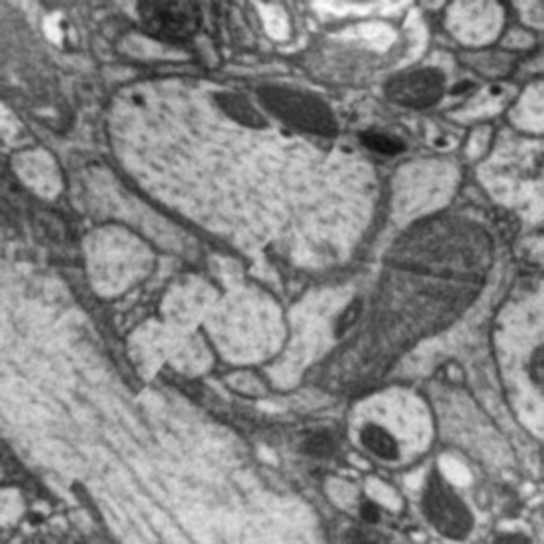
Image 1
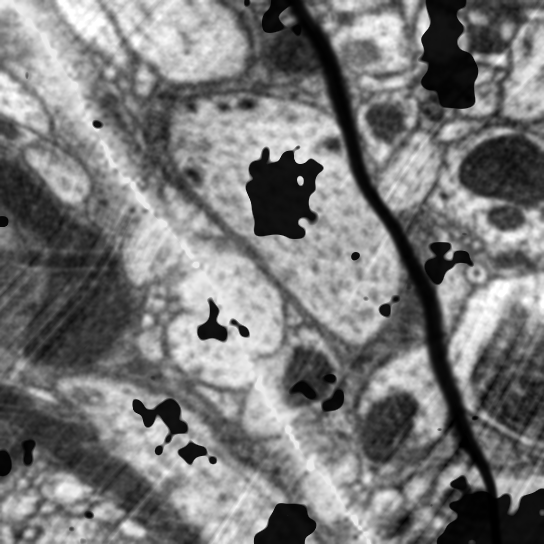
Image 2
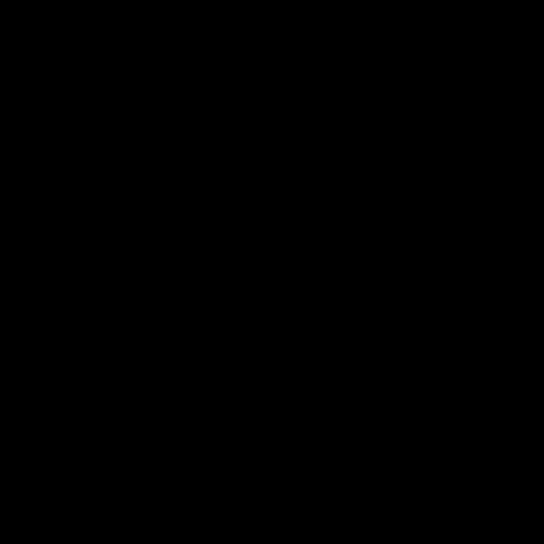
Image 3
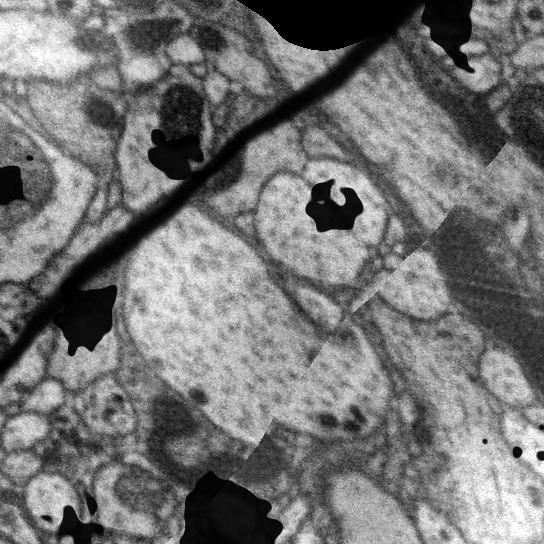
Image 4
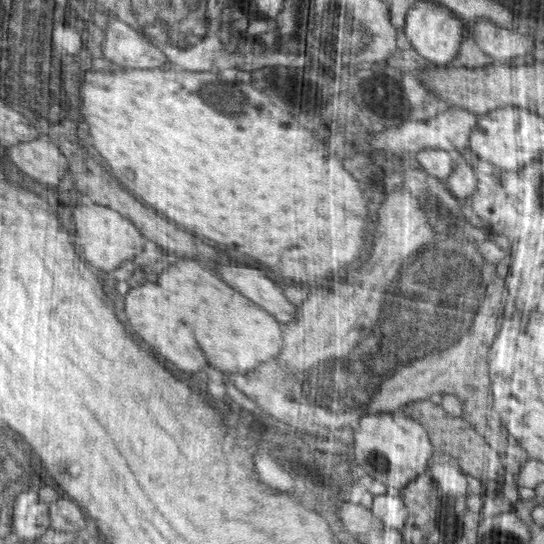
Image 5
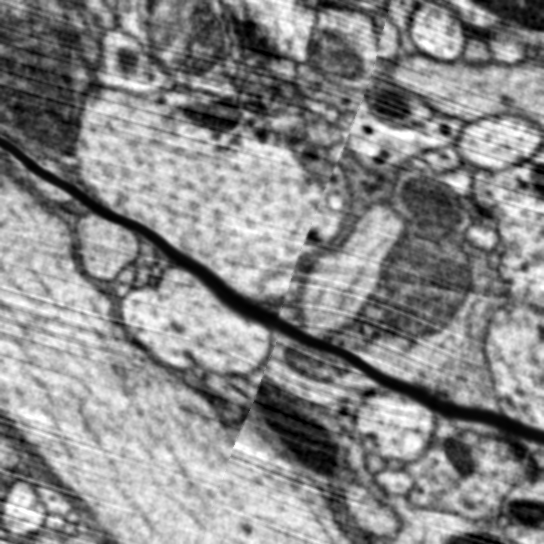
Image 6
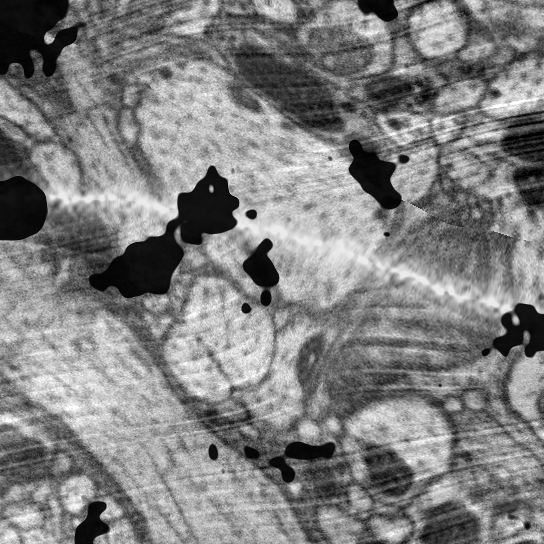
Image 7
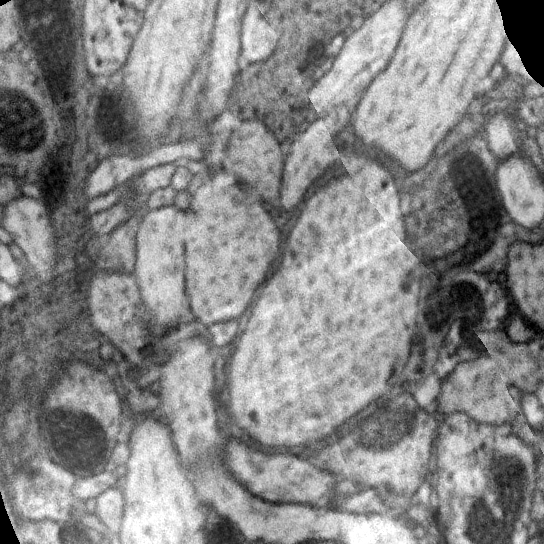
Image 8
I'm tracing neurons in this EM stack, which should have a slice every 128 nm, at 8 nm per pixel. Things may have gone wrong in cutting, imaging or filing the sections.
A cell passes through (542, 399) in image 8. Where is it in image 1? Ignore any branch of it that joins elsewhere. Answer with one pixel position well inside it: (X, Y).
(489, 102)

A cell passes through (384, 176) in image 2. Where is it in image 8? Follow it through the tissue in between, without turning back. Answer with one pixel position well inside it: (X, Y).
(495, 389)

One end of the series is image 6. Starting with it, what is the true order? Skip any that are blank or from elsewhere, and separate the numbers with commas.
6, 5, 1, 7, 4, 2, 8

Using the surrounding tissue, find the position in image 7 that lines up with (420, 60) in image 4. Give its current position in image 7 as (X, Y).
(133, 492)

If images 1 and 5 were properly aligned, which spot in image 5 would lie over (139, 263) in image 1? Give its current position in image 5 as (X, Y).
(134, 244)

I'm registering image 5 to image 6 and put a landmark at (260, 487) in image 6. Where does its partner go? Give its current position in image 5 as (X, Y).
(259, 525)

